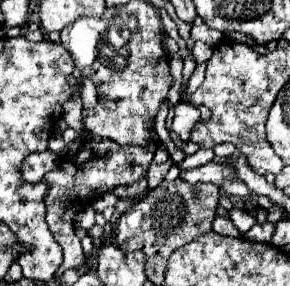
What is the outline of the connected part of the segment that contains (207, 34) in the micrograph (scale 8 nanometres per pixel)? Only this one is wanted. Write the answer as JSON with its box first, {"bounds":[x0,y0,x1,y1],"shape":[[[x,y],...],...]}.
{"bounds":[190,24,223,46],"shape":[[[206,24],[202,25],[193,25],[190,31],[190,37],[194,41],[203,41],[208,45],[215,46],[219,41],[222,40],[223,34],[215,29],[211,29]]]}

